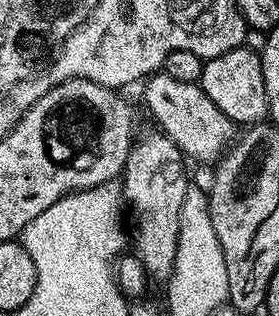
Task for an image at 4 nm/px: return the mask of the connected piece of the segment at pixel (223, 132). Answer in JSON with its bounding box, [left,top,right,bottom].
[143,72,234,164]

